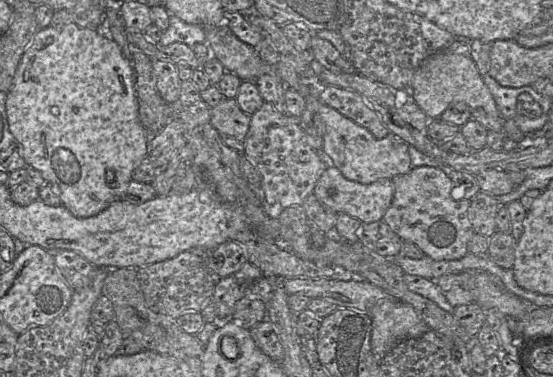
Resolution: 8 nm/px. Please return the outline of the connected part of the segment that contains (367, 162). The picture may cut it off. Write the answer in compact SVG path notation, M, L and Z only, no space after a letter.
M300 86L304 96L311 92L318 94L318 112L323 122L323 157L335 165L349 180L362 184L371 184L380 179L393 179L397 175L408 173L412 169L408 145L402 139L389 133L383 139L377 139L366 128L356 124L337 110L320 101L320 89L314 86Z

